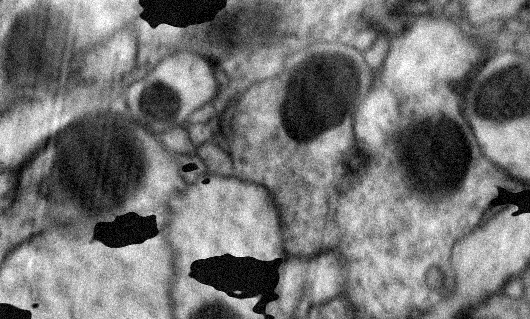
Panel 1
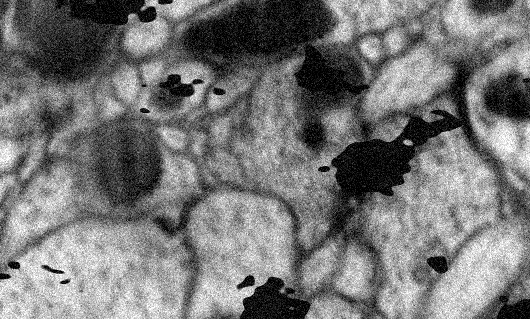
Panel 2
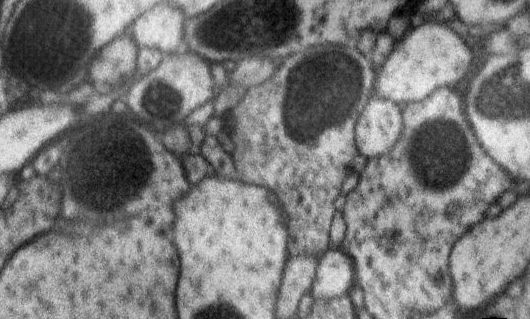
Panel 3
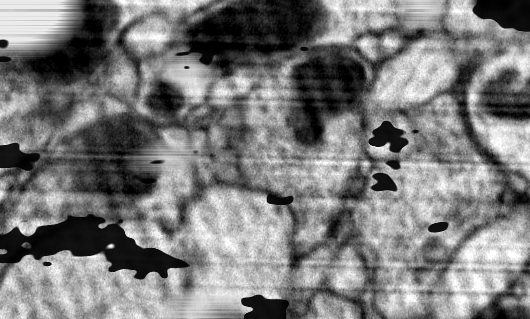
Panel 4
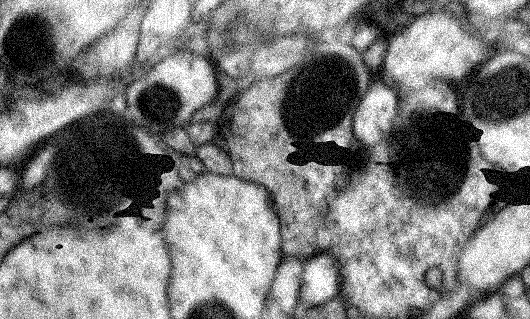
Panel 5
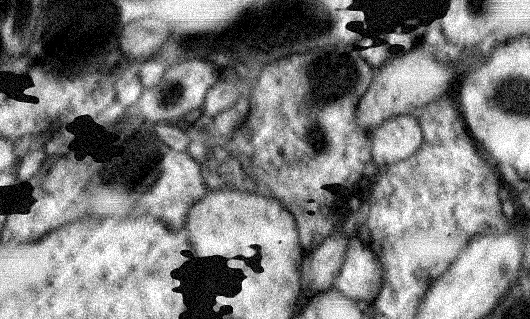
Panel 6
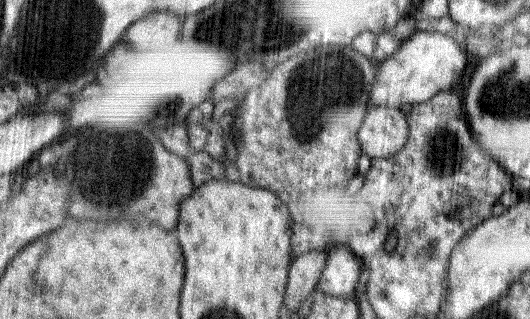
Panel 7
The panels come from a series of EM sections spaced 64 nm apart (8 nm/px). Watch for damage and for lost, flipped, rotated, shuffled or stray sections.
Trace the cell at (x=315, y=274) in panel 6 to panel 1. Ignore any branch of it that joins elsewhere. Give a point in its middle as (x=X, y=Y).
(x=292, y=281)

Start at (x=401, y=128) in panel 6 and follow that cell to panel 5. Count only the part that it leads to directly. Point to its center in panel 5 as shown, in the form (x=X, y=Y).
(x=379, y=104)

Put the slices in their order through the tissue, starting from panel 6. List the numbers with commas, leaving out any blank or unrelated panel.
6, 2, 4, 7, 3, 1, 5

